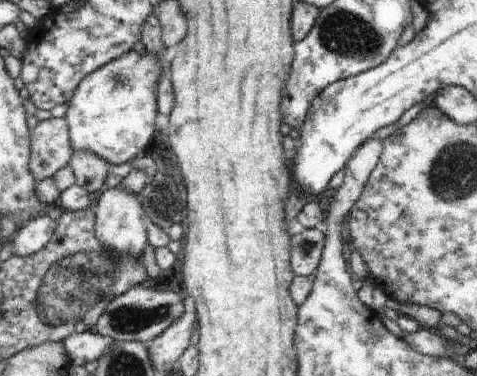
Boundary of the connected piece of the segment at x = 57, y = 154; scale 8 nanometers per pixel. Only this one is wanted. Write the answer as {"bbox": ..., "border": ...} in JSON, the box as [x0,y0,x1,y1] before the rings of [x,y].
{"bbox":[29,117,73,181],"border":[[[50,117],[40,121],[31,131],[31,155],[29,169],[37,181],[56,174],[69,164],[73,150],[69,137],[69,126],[64,117]]]}

